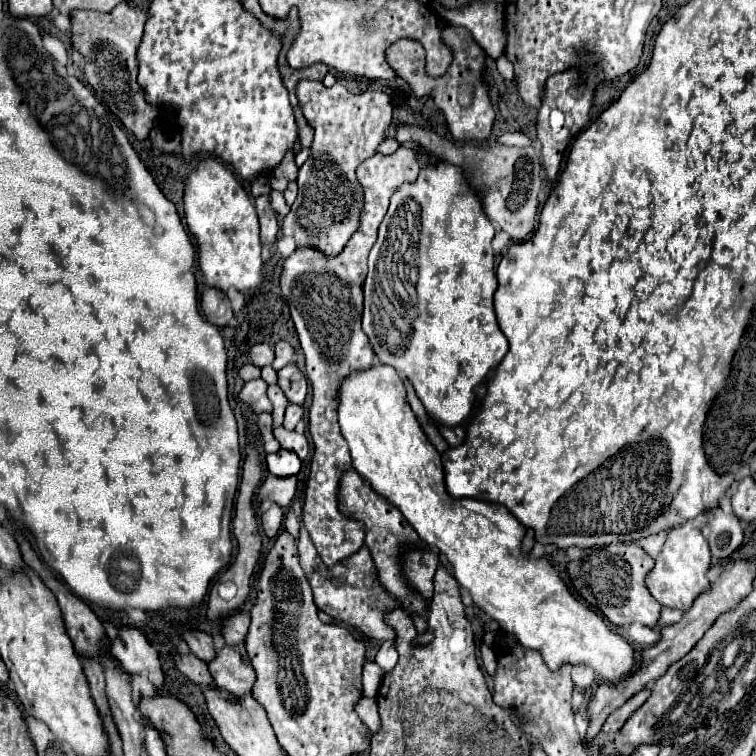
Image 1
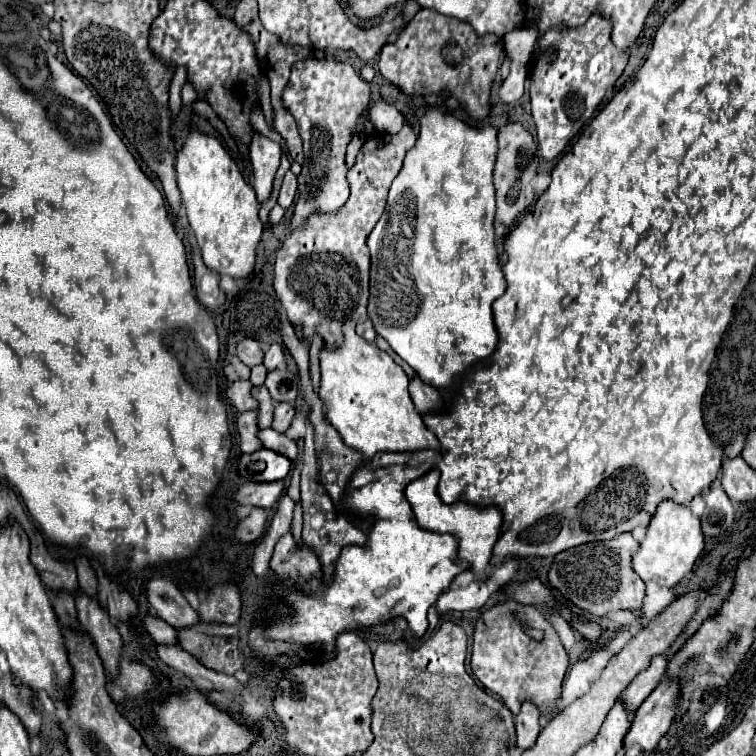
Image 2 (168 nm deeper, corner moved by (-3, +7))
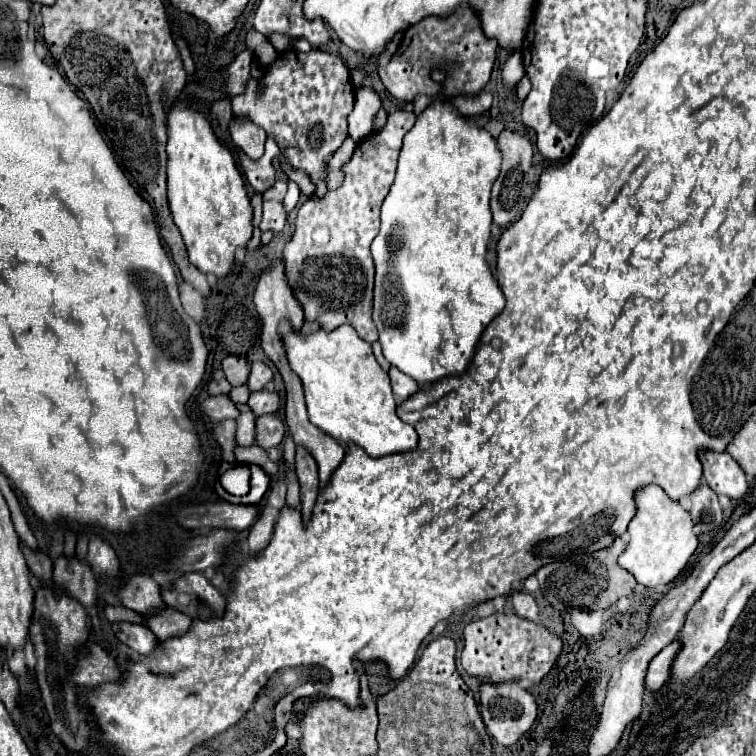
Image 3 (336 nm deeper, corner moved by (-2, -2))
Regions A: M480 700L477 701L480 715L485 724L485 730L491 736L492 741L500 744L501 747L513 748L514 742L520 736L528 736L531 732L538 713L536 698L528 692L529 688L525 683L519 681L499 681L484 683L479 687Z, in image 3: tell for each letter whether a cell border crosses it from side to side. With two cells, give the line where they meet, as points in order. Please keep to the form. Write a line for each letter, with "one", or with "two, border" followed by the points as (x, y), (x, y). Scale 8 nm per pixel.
A: one

